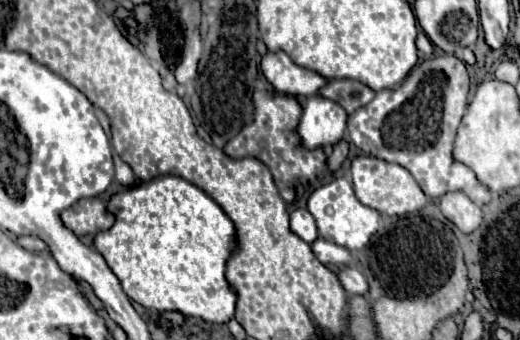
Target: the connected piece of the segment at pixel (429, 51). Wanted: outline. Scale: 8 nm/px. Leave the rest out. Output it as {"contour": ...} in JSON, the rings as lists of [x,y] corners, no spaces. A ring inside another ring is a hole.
{"contour":[[[421,28],[417,30],[417,40],[415,40],[415,44],[417,44],[417,50],[419,50],[419,52],[423,52],[425,56],[433,56],[433,46],[431,46],[429,38],[425,36],[425,32],[423,32]]]}

